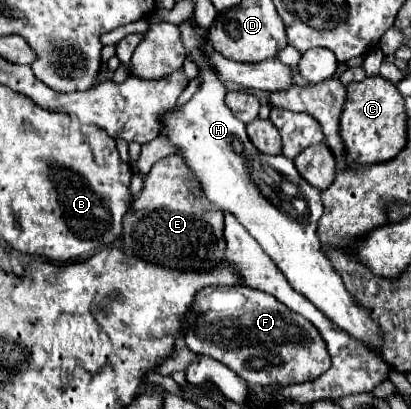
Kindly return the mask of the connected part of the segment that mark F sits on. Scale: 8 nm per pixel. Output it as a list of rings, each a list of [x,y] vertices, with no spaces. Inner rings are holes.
[[[245,285],[235,287],[205,287],[197,293],[195,307],[191,311],[191,327],[185,335],[185,343],[193,353],[209,355],[221,363],[225,363],[231,371],[243,377],[249,385],[293,385],[317,379],[331,365],[331,357],[327,353],[327,345],[319,335],[317,327],[305,317],[297,315],[295,329],[295,313],[277,301],[273,295],[265,291],[257,291]]]

